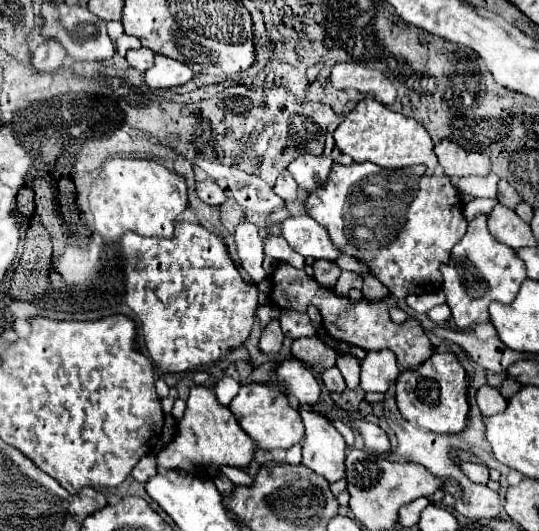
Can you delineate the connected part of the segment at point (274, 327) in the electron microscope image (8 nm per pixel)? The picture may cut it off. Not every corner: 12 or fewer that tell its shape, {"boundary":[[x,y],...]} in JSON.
{"boundary":[[272,320],[260,336],[260,350],[280,352],[284,334]]}

